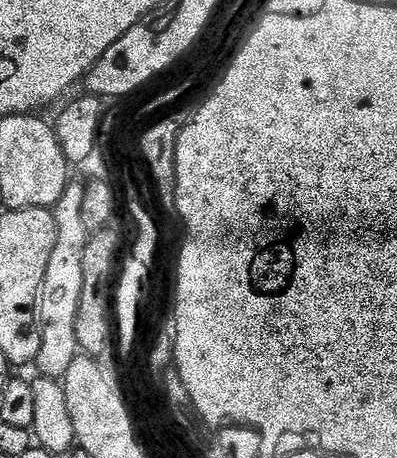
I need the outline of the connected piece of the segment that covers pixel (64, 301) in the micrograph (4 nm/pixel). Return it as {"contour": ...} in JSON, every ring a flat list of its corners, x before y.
{"contour":[[69,181,61,199,51,208,56,225,54,252,50,252,50,264,46,264,46,276,42,280,38,321,42,332,42,348,38,348,34,366,43,377,63,380,70,372,70,364,81,353,78,344,78,304,82,300,82,256,90,237,82,221,82,200,85,199,87,185,82,181]]}

